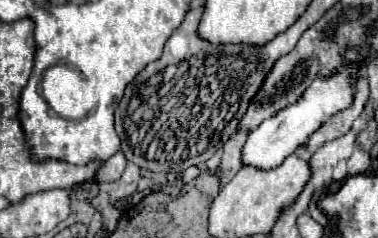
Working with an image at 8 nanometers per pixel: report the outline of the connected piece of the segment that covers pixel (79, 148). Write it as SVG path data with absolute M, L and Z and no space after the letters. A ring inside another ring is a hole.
M31 73L30 82L24 88L22 96L20 96L20 110L18 110L18 118L20 118L20 126L24 132L24 140L30 152L32 162L46 162L46 160L62 160L62 162L70 162L70 164L88 164L92 160L98 162L106 162L110 156L114 156L120 150L120 138L114 130L114 114L106 112L106 114L98 114L94 110L88 108L86 112L86 120L64 120L58 116L42 116L40 120L36 120L38 124L34 126L34 122L28 122L28 104L30 104L30 90L34 90L42 96L42 74ZM38 85L41 85L38 88ZM94 112L94 116L90 114ZM90 114L90 116L88 116Z

